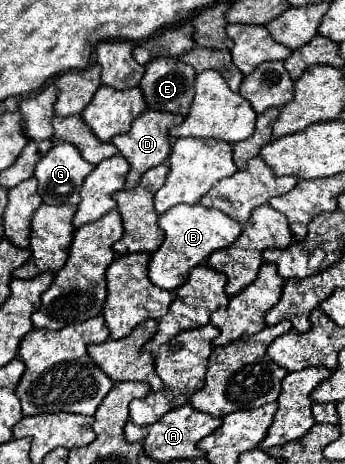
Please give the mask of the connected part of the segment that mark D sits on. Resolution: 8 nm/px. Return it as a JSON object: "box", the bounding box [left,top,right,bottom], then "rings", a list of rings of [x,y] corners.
{"box":[112,108,184,190],"rings":[[[148,108],[144,114],[140,114],[134,122],[132,122],[132,128],[130,132],[126,134],[120,134],[116,138],[112,138],[112,144],[120,150],[120,154],[130,162],[130,172],[126,176],[126,186],[128,190],[132,190],[134,186],[138,186],[140,178],[144,172],[148,172],[150,168],[158,166],[158,164],[164,164],[170,150],[172,150],[172,144],[170,144],[170,128],[172,126],[178,126],[180,122],[184,120],[182,114],[172,114],[172,112],[158,112],[158,110],[152,110]]]}

